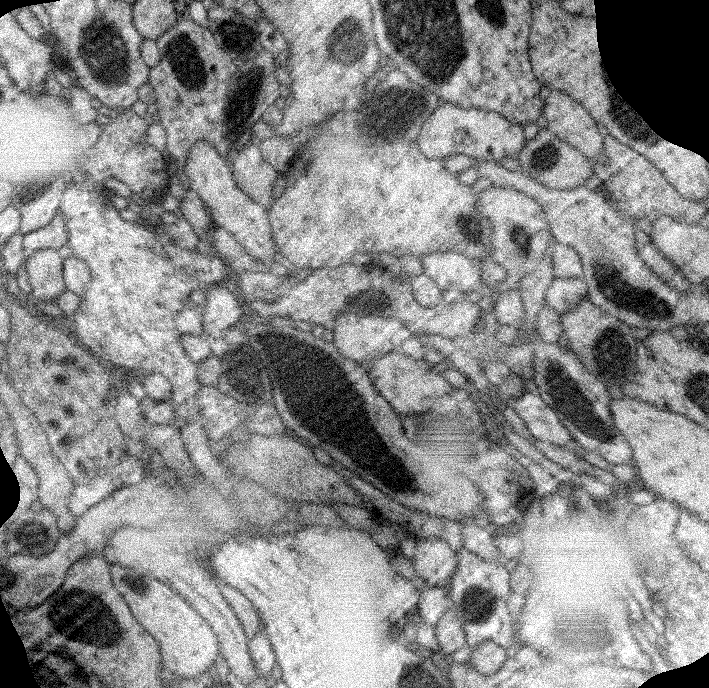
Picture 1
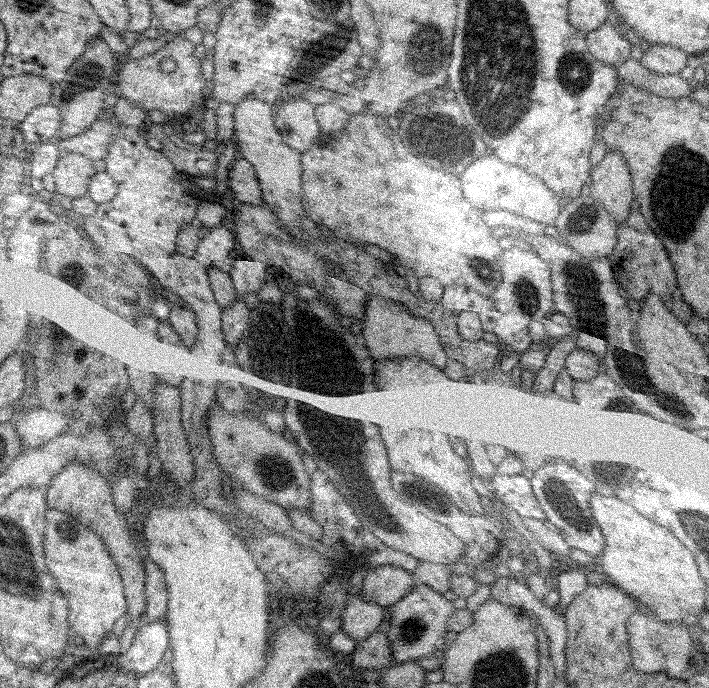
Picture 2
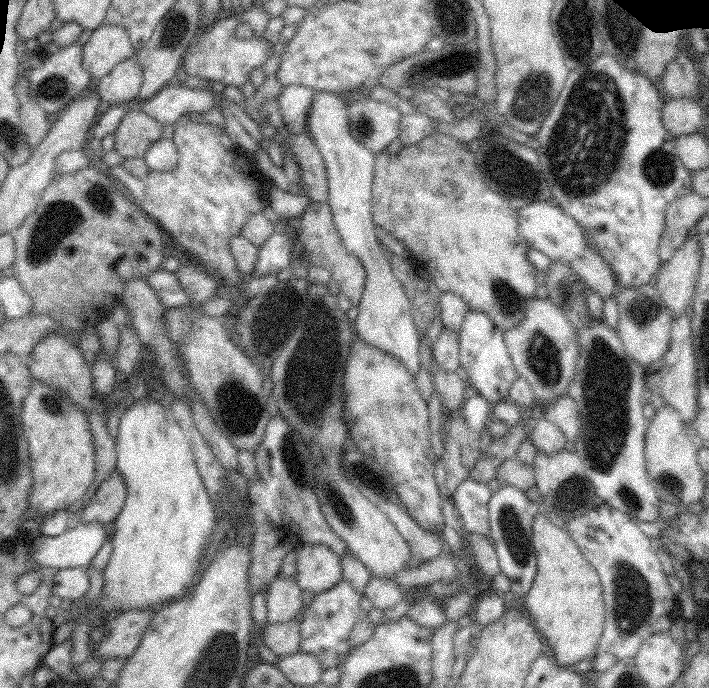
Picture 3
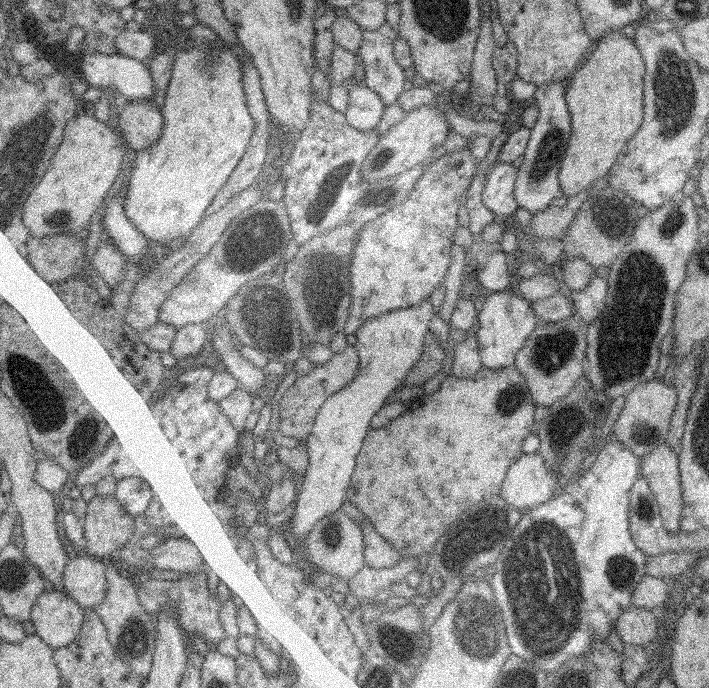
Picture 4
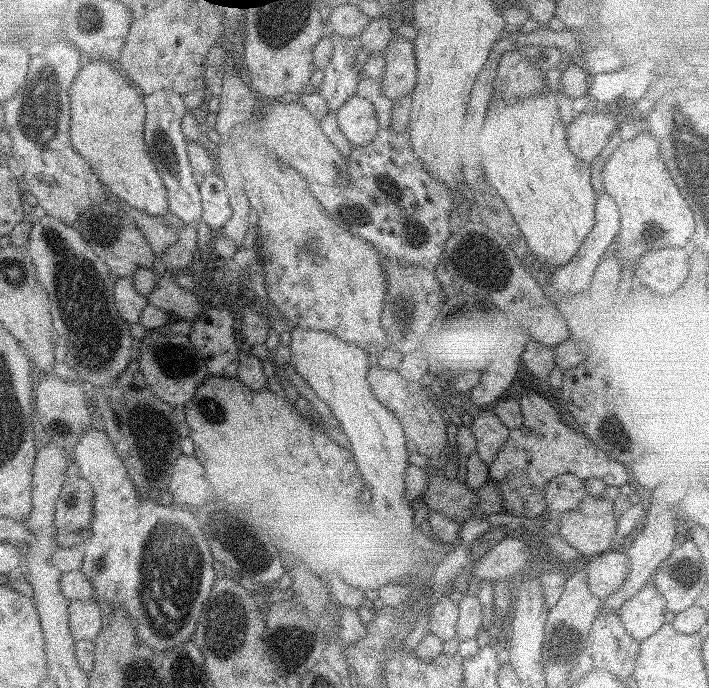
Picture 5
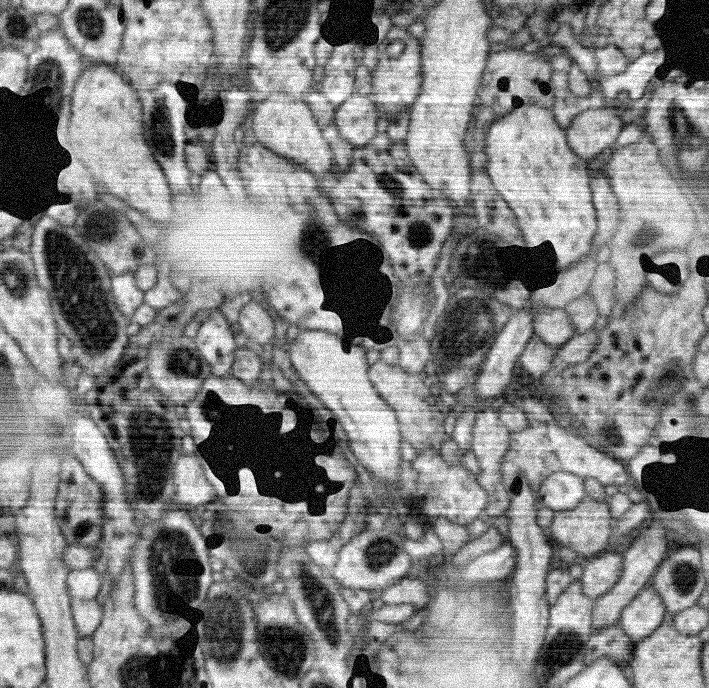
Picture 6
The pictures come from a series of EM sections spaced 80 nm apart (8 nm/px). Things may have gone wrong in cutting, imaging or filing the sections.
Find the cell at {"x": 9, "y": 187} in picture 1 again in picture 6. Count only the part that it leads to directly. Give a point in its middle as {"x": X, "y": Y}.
{"x": 642, "y": 617}

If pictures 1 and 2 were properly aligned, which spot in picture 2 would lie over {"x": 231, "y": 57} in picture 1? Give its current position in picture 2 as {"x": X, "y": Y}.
{"x": 311, "y": 17}

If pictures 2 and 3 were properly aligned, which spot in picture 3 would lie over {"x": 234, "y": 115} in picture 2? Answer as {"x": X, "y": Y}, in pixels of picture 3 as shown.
{"x": 304, "y": 98}

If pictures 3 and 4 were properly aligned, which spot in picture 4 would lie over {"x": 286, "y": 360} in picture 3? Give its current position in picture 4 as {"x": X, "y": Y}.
{"x": 292, "y": 287}

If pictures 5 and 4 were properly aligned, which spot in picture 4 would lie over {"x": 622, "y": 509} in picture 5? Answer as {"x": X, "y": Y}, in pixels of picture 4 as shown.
{"x": 80, "y": 513}

